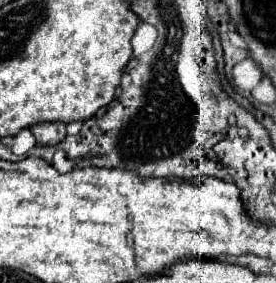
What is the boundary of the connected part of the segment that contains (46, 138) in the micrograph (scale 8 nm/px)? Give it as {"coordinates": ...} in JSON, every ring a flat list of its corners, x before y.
{"coordinates":[[41,123,31,127,37,145,57,145,65,139,65,125,63,123]]}

